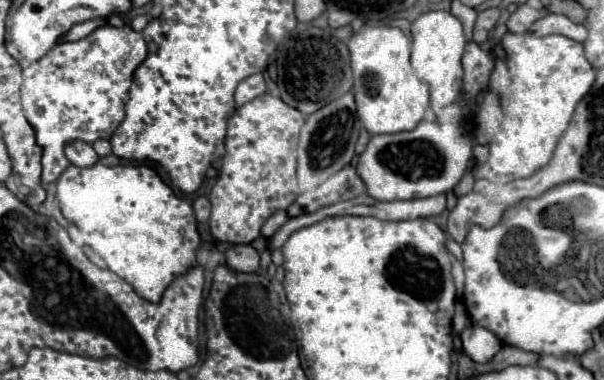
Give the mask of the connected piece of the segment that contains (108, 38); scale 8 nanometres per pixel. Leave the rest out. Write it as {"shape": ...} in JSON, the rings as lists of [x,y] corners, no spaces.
{"shape":[[[106,24],[96,28],[90,36],[78,42],[62,42],[56,44],[46,56],[38,62],[32,62],[28,68],[22,70],[22,110],[30,126],[36,134],[36,144],[42,148],[42,184],[56,182],[60,174],[70,166],[69,160],[64,156],[64,146],[74,140],[96,142],[98,138],[110,138],[114,130],[124,120],[124,106],[128,102],[128,90],[132,82],[134,70],[144,62],[148,54],[147,44],[142,34],[134,32],[131,26],[117,28]]]}

